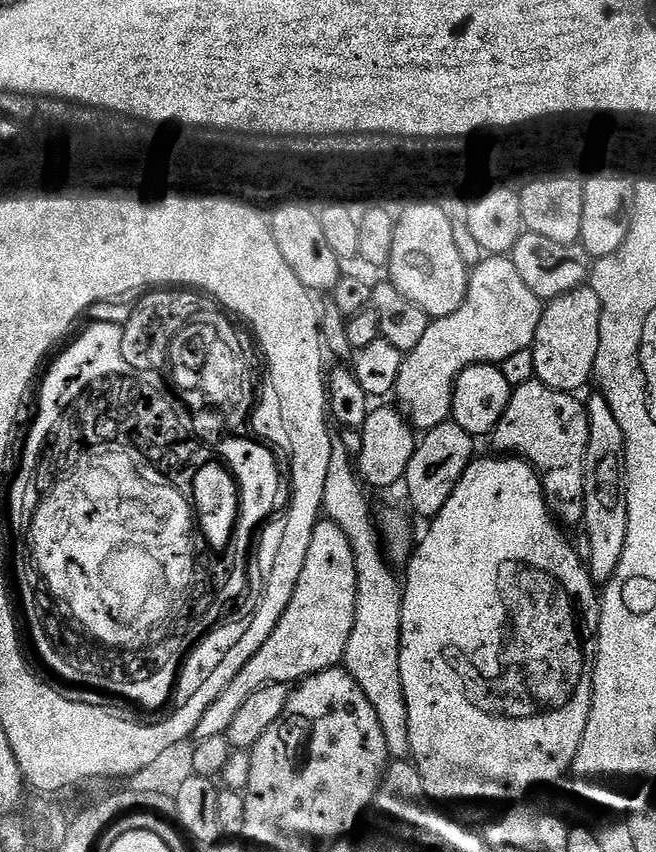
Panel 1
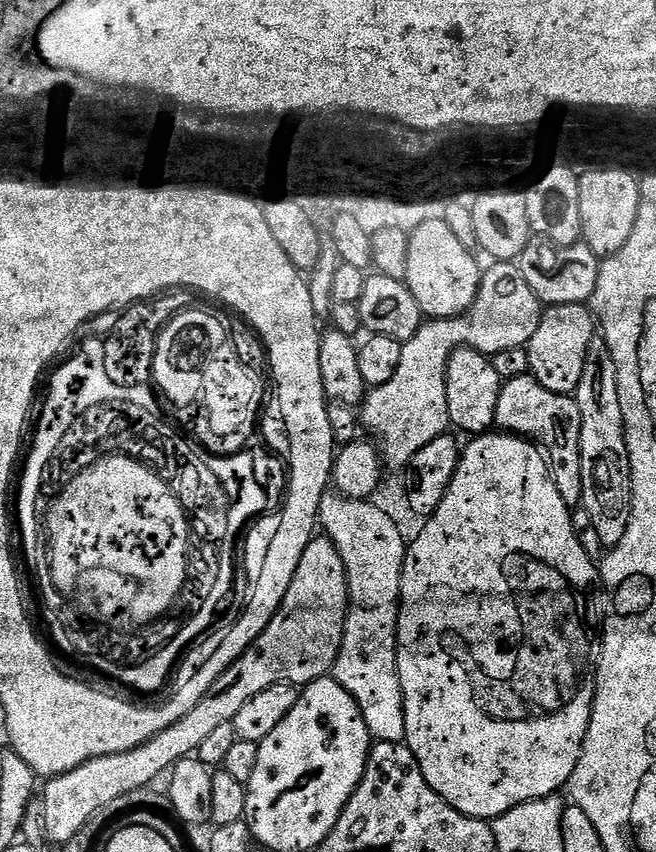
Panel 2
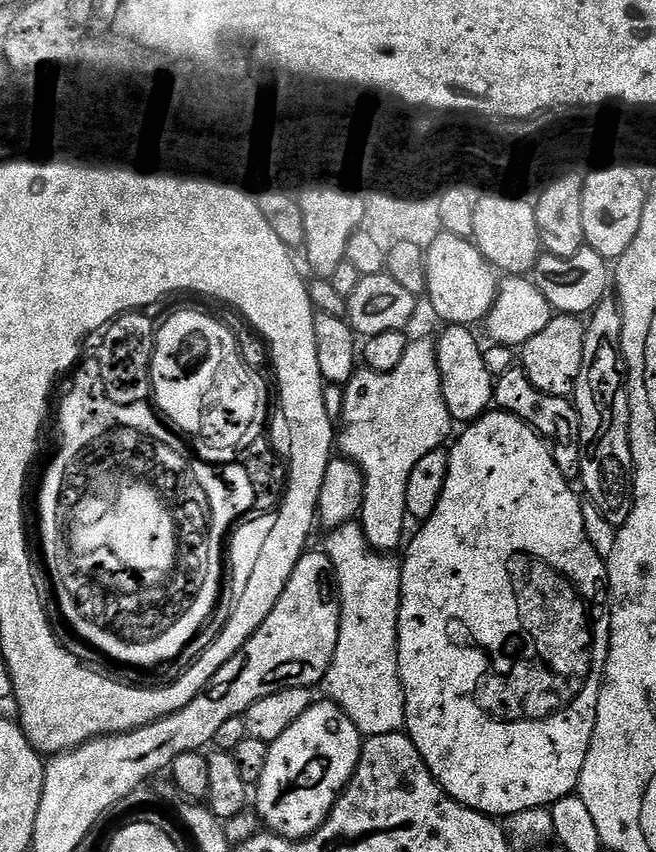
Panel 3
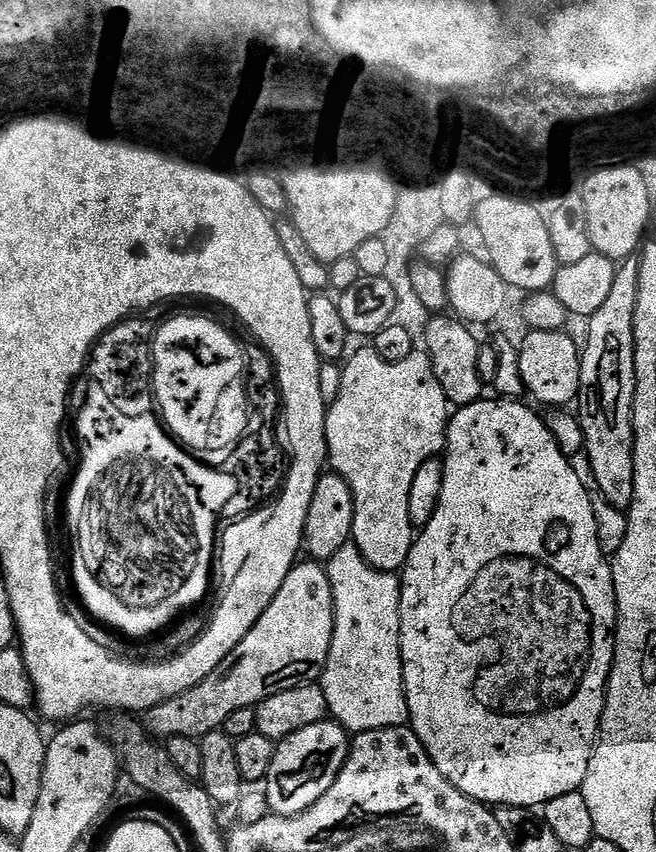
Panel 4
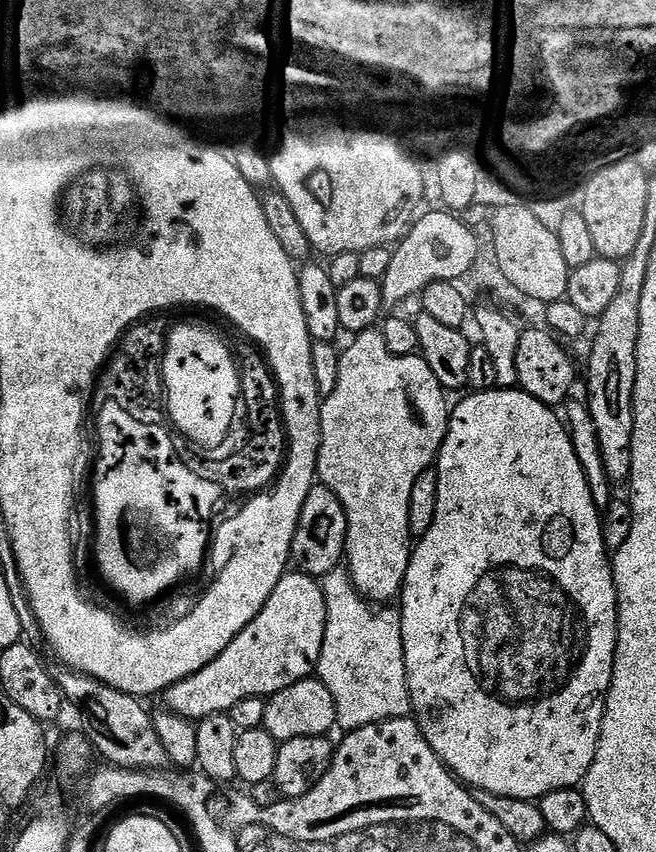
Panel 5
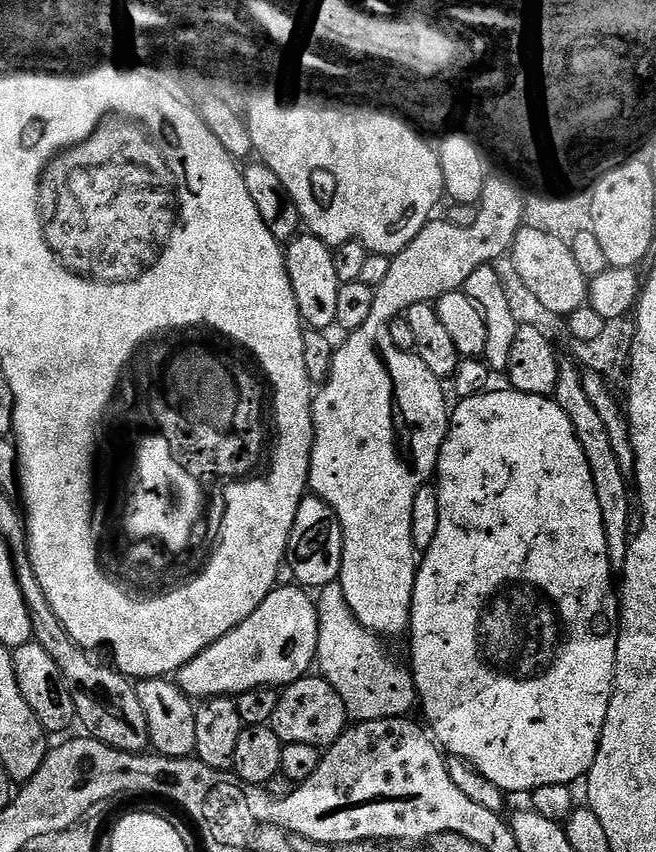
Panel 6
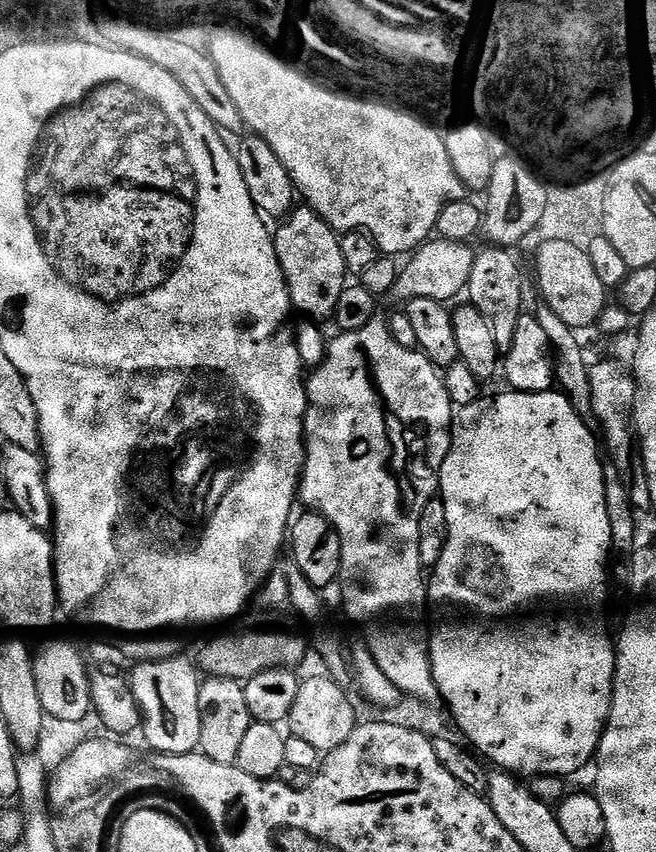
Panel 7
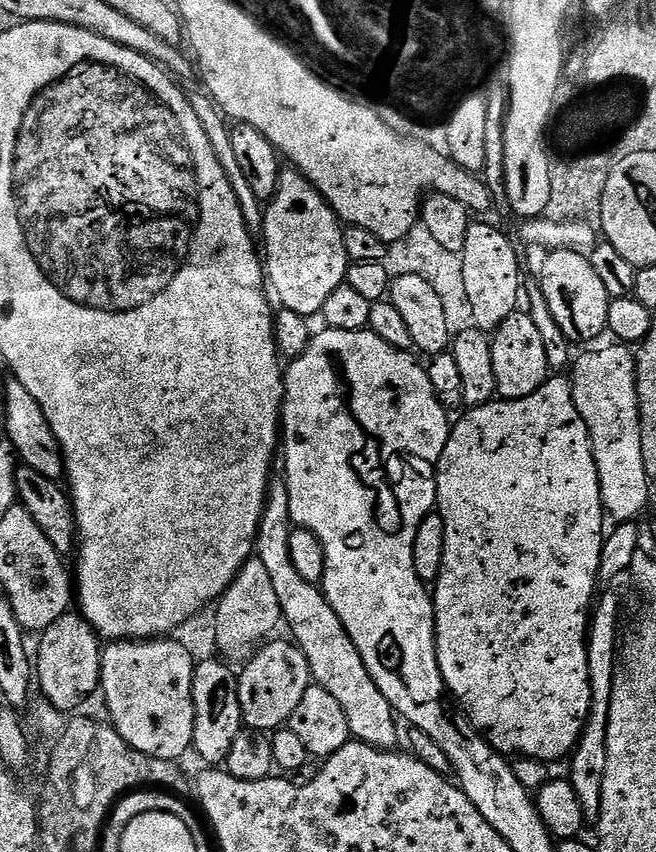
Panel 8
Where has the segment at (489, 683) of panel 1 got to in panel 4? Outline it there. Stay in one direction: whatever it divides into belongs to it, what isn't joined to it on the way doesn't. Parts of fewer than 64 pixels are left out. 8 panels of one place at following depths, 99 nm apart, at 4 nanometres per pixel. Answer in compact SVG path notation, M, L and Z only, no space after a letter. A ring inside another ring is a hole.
M481 398L474 401L473 404L467 404L465 408L459 409L448 421L446 451L443 453L442 463L444 466L442 494L438 506L434 510L434 518L430 518L427 526L413 539L408 561L404 563L400 576L400 657L404 663L404 693L408 699L410 727L422 742L424 749L428 751L428 756L434 762L434 766L438 766L440 773L462 794L466 794L470 799L476 800L480 804L489 806L524 807L529 810L536 810L548 804L554 798L562 798L562 794L570 794L583 786L588 763L592 757L592 749L598 740L596 731L602 728L608 677L612 675L612 661L616 659L616 591L614 590L612 565L609 557L607 555L604 557L604 548L600 545L600 528L596 525L596 508L592 505L592 500L588 497L588 492L584 489L579 474L572 469L573 461L565 456L561 450L555 431L549 425L547 428L540 421L539 416L531 412L526 405L519 404L516 400L487 400L487 398ZM496 704L544 704L544 706L540 706L532 712L512 712L514 716L498 720L492 712Z

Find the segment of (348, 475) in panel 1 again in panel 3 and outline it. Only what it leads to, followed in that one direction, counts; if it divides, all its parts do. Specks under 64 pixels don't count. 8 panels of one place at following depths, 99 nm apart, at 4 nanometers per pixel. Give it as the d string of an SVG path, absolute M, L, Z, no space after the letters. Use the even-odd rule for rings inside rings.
M359 523L343 524L331 529L327 535L328 541L322 544L322 548L330 558L334 569L334 580L338 585L340 633L334 658L322 681L323 695L351 718L354 726L365 737L399 732L404 728L404 687L400 681L396 649L402 594L401 561L372 548Z

